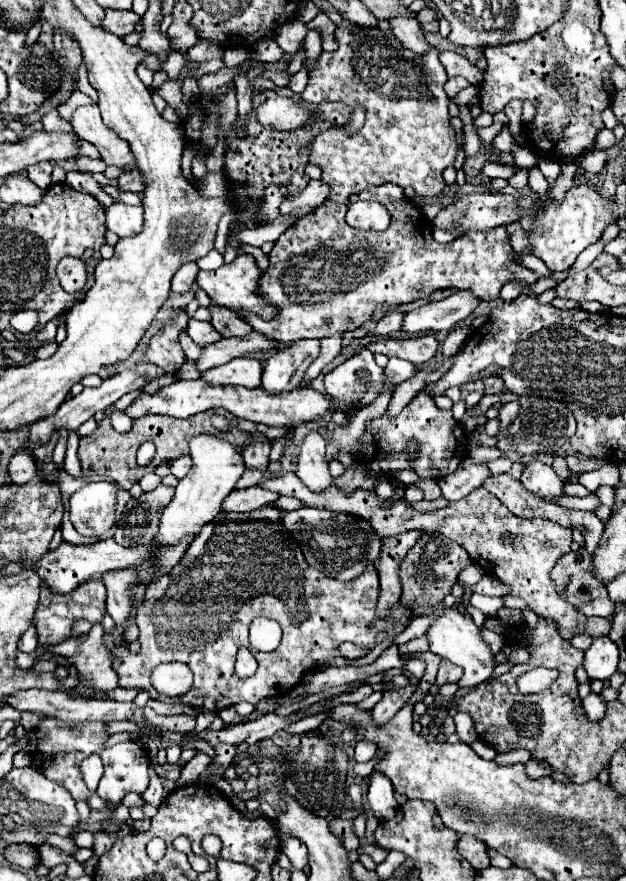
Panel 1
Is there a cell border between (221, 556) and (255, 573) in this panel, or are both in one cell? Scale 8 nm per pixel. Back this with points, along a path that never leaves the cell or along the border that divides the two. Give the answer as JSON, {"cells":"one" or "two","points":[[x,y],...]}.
{"cells":"one","points":[[239,560]]}

